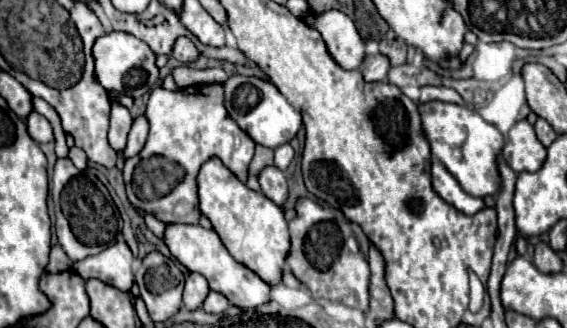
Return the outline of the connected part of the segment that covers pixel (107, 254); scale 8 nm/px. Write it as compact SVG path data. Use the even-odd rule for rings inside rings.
M120 238L110 244L102 254L94 254L74 264L74 270L84 278L98 278L106 284L116 286L122 292L128 292L134 282L132 274L132 252L128 244Z

